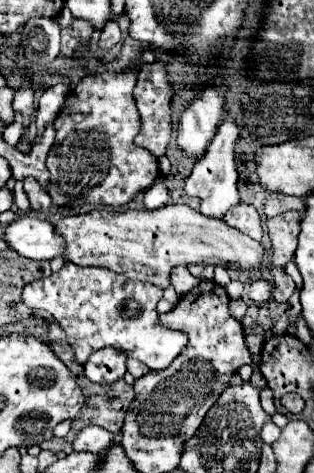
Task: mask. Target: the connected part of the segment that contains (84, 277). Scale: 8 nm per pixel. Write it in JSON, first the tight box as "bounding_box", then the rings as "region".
{"bounding_box":[23,262,187,370],"region":[[[65,262],[65,266],[49,278],[27,284],[23,290],[23,302],[29,308],[43,308],[59,322],[79,364],[85,364],[95,350],[115,346],[127,356],[147,364],[151,370],[167,368],[187,346],[187,336],[183,332],[147,322],[147,306],[157,304],[161,296],[163,290],[153,284],[129,280],[107,268],[81,268],[71,262]]]}

